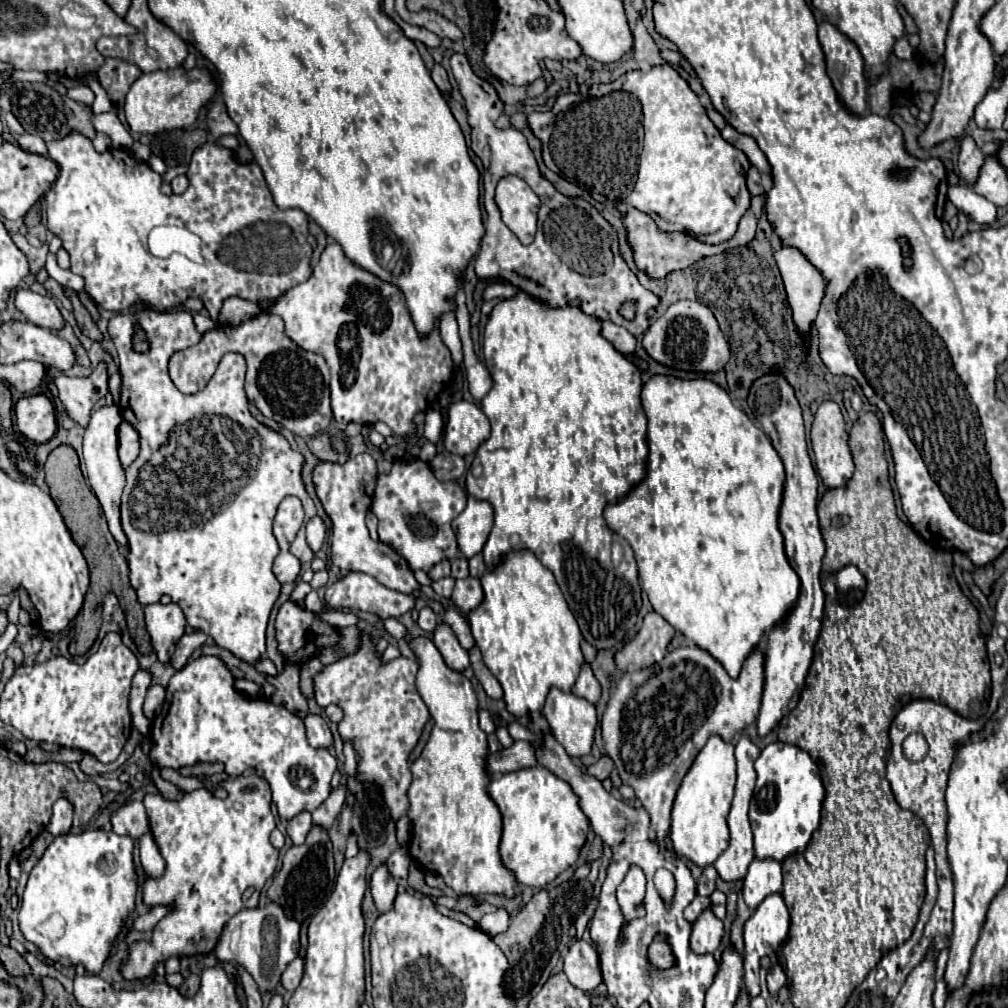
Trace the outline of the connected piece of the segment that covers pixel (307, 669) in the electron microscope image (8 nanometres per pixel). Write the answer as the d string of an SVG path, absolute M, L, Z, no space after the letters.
M310 657L300 667L300 691L306 699L312 697L312 677L322 669L322 663L316 657Z

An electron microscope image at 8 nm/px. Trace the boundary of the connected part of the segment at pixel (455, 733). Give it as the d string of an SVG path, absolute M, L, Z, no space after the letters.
M410 639L418 655L420 669L416 687L430 709L434 727L422 755L412 763L412 785L408 789L412 821L410 855L430 873L440 873L450 889L458 895L482 897L502 895L514 899L520 885L510 869L500 861L498 845L502 835L500 811L486 793L488 775L484 757L488 753L486 733L478 725L478 701L472 683L458 671L446 667L432 641Z

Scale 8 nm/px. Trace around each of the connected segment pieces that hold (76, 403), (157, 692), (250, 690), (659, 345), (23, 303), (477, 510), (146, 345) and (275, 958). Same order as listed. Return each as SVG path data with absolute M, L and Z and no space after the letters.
M100 363L90 377L66 377L62 373L54 373L46 369L50 379L58 385L60 401L66 407L66 413L80 425L86 427L90 421L94 404L106 395L108 391L108 375L104 363Z
M152 685L152 687L148 689L148 693L146 693L146 701L144 701L144 707L142 707L144 717L154 719L156 709L162 705L162 701L164 701L164 687Z
M236 679L236 687L238 687L242 693L250 695L250 697L254 697L254 695L258 695L258 693L262 691L262 685L258 685L258 683L254 683L254 681L248 681L248 679Z
M682 299L666 309L664 315L660 315L650 329L644 335L642 341L644 349L652 359L656 359L662 365L674 367L674 369L684 369L684 371L700 371L700 373L716 373L724 369L726 361L730 359L730 349L728 343L720 331L720 325L714 317L714 313L690 299Z
M16 289L14 305L20 313L26 315L28 321L32 321L38 327L46 327L46 329L64 327L64 319L48 295L40 295L30 289Z
M468 497L466 509L454 519L458 549L470 559L480 553L492 525L492 505L490 501L482 501L476 497Z
M136 326L135 328L135 333L134 333L134 349L137 352L144 352L146 353L146 351L148 349L150 349L150 343L148 342L145 333L143 332L143 330L139 327Z
M268 901L264 907L242 909L228 921L216 945L216 955L218 959L234 959L240 965L244 965L246 971L256 979L260 991L264 993L276 987L286 965L298 957L300 949L298 935L300 935L298 921L288 917L278 903Z

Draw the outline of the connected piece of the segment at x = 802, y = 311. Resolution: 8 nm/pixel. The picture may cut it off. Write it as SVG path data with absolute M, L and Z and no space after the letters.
M778 245L778 249L774 251L774 259L778 263L778 269L780 269L780 275L782 275L782 281L784 281L784 287L786 287L786 295L788 295L788 303L790 303L790 309L792 309L792 317L794 317L794 325L796 325L796 331L802 339L802 347L804 347L804 353L808 355L810 351L810 329L816 321L816 315L820 311L820 305L822 305L822 299L824 299L824 293L826 293L826 287L828 287L828 281L824 279L824 275L808 261L808 257L796 249L796 247L790 247L790 245Z

